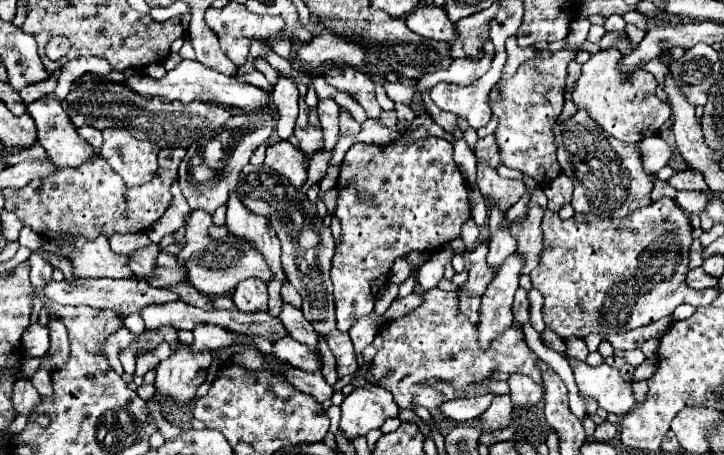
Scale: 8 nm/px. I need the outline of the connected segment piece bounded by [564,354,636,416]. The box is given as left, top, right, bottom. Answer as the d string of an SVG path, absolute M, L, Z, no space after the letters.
M566 354L564 358L574 370L580 396L594 398L600 408L604 408L606 412L614 412L618 416L624 416L634 408L636 400L632 394L632 386L630 382L624 382L620 378L616 368L610 368L608 364L592 368L586 362L580 362Z

